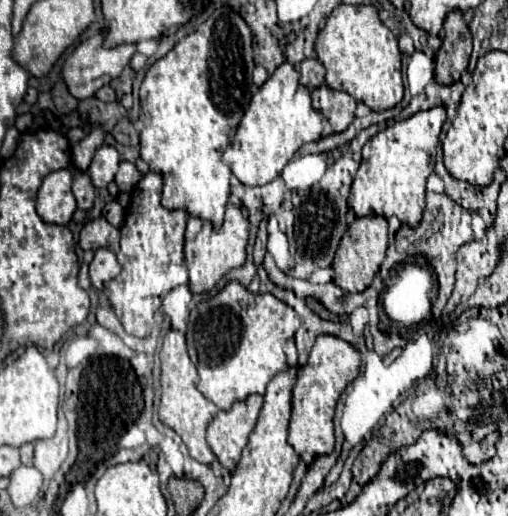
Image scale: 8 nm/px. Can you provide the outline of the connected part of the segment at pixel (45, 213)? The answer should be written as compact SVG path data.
M73 165L69 169L55 171L43 179L37 195L37 213L45 223L67 225L77 209L71 193Z

